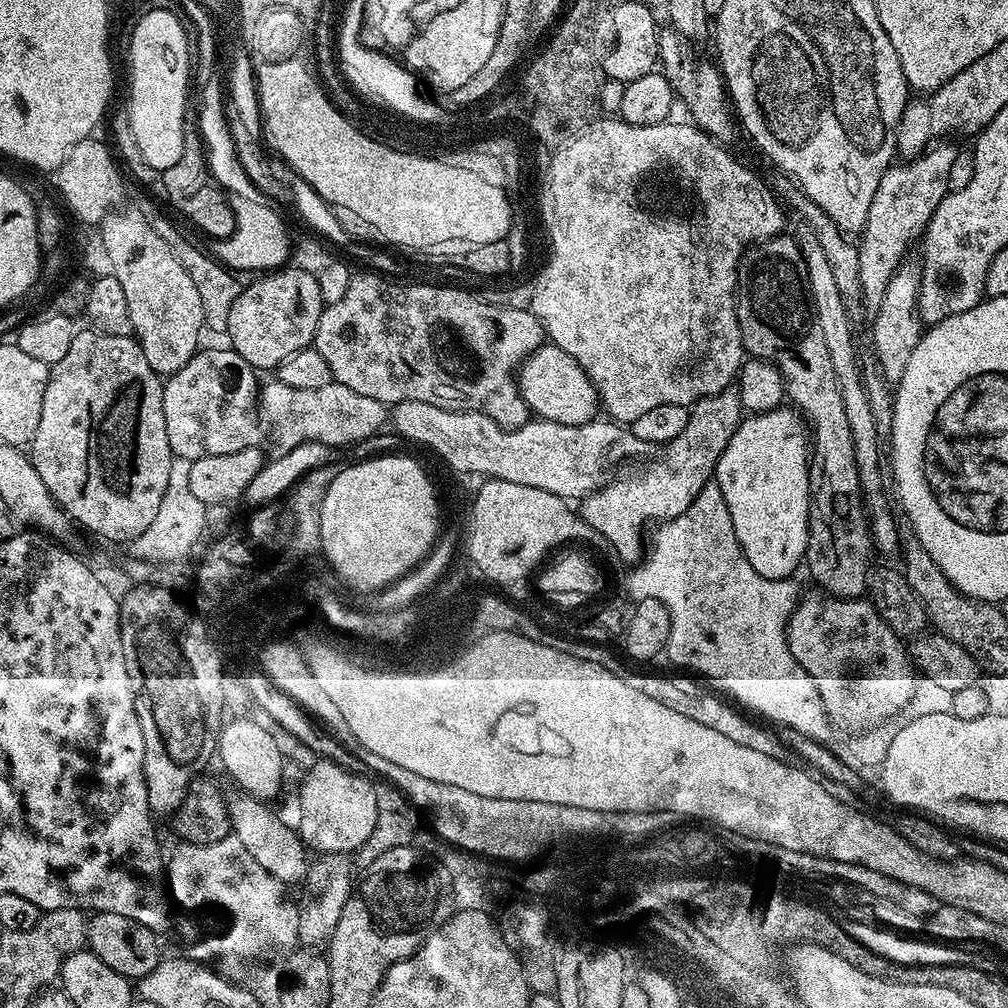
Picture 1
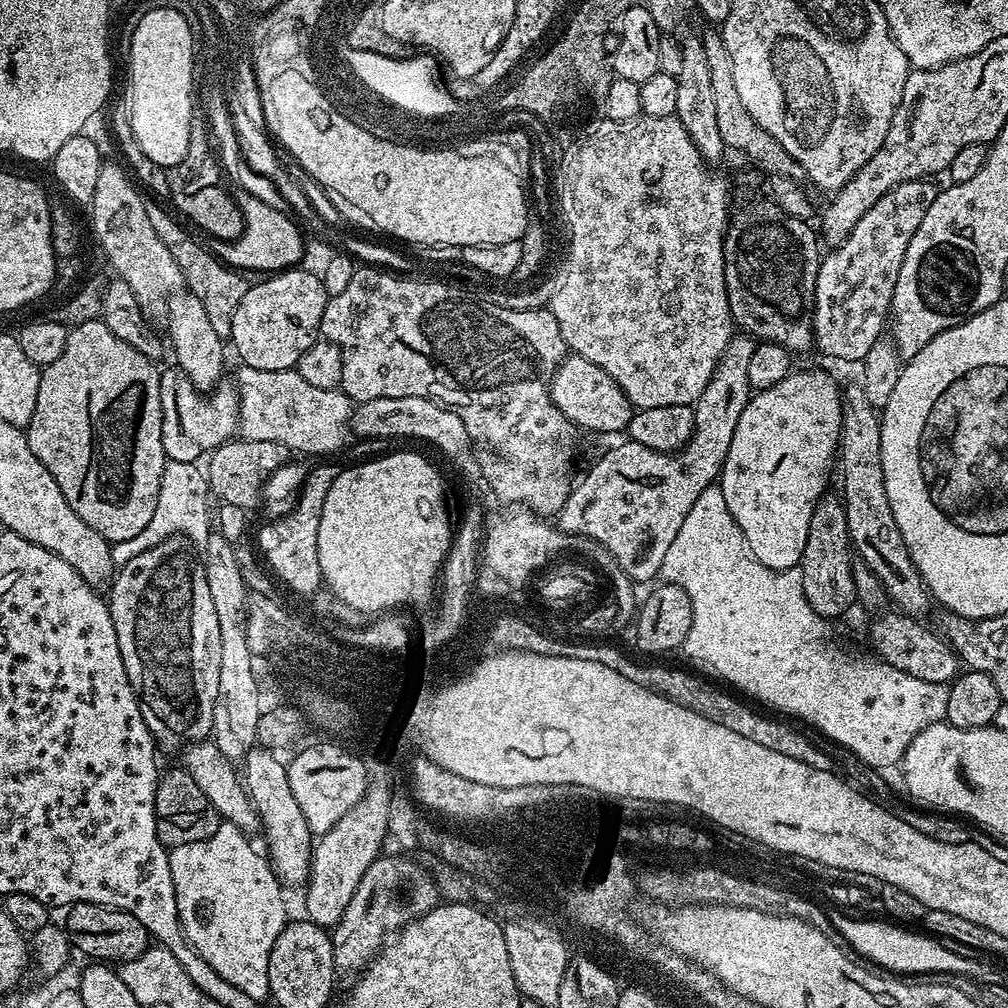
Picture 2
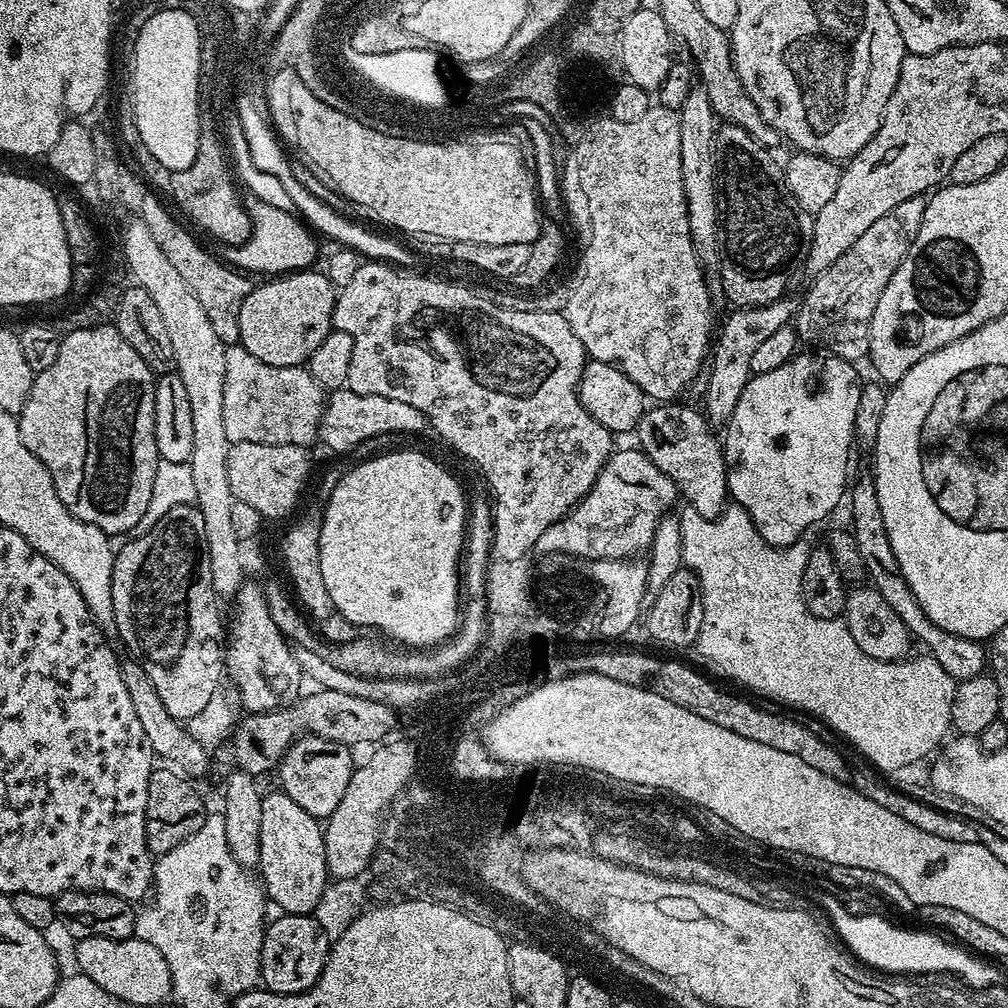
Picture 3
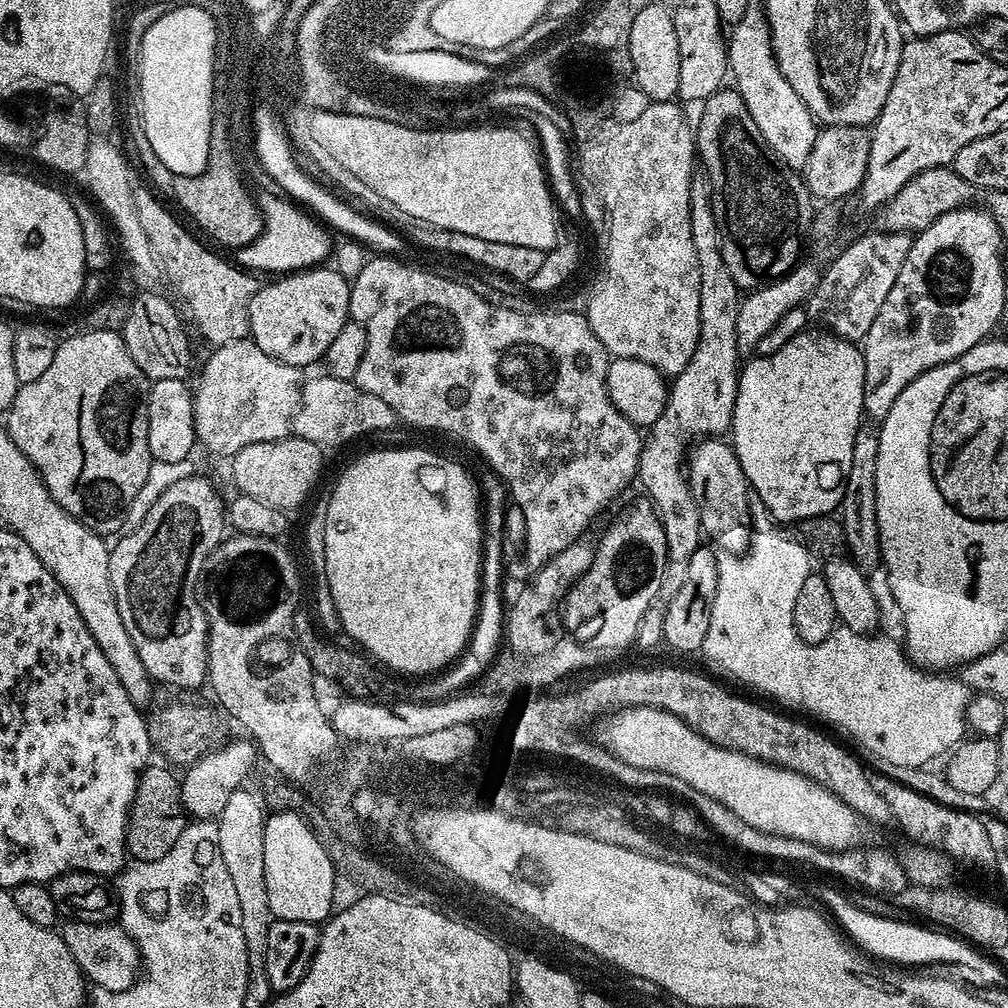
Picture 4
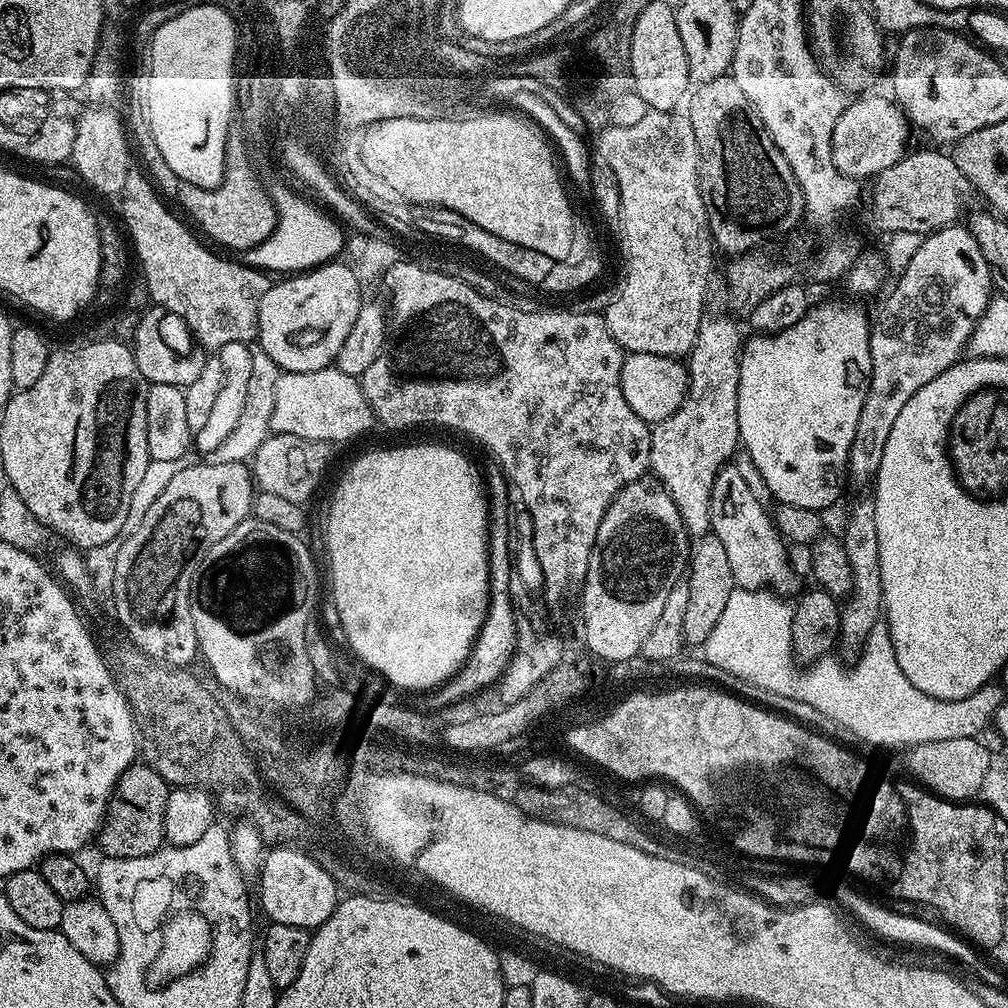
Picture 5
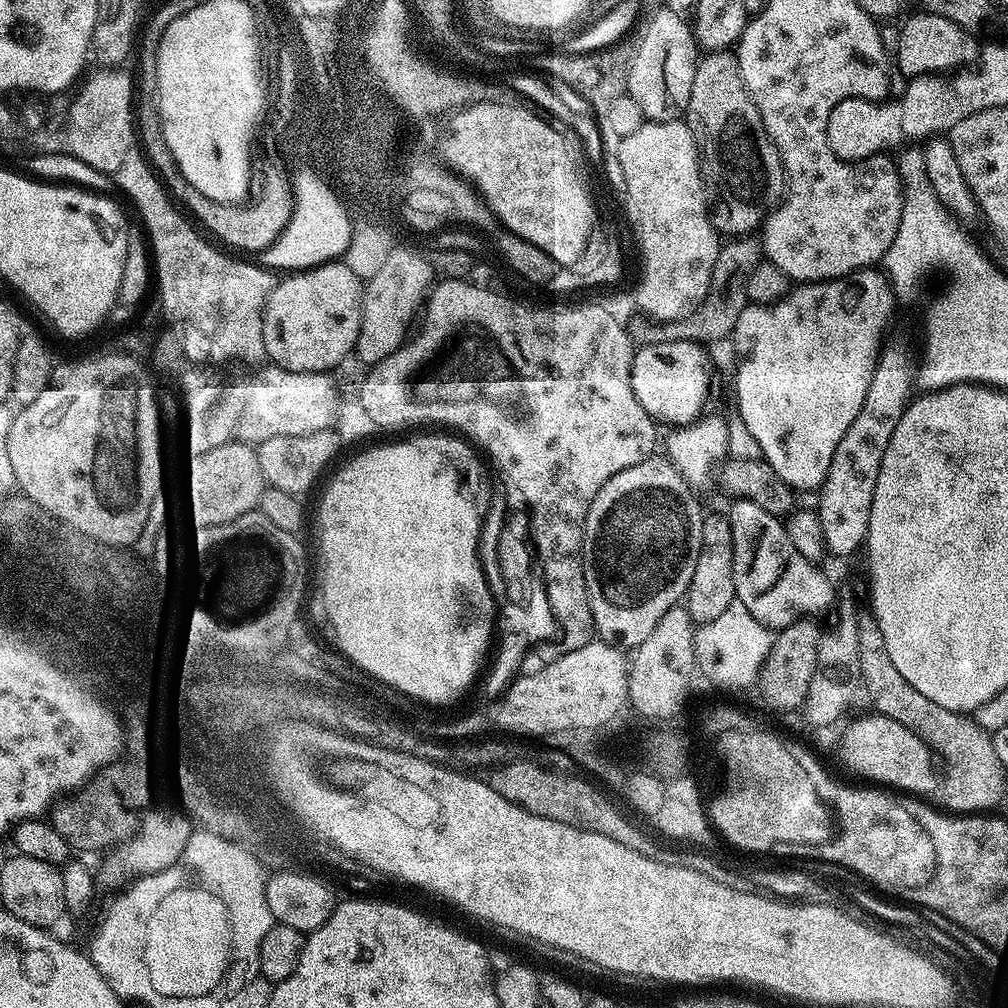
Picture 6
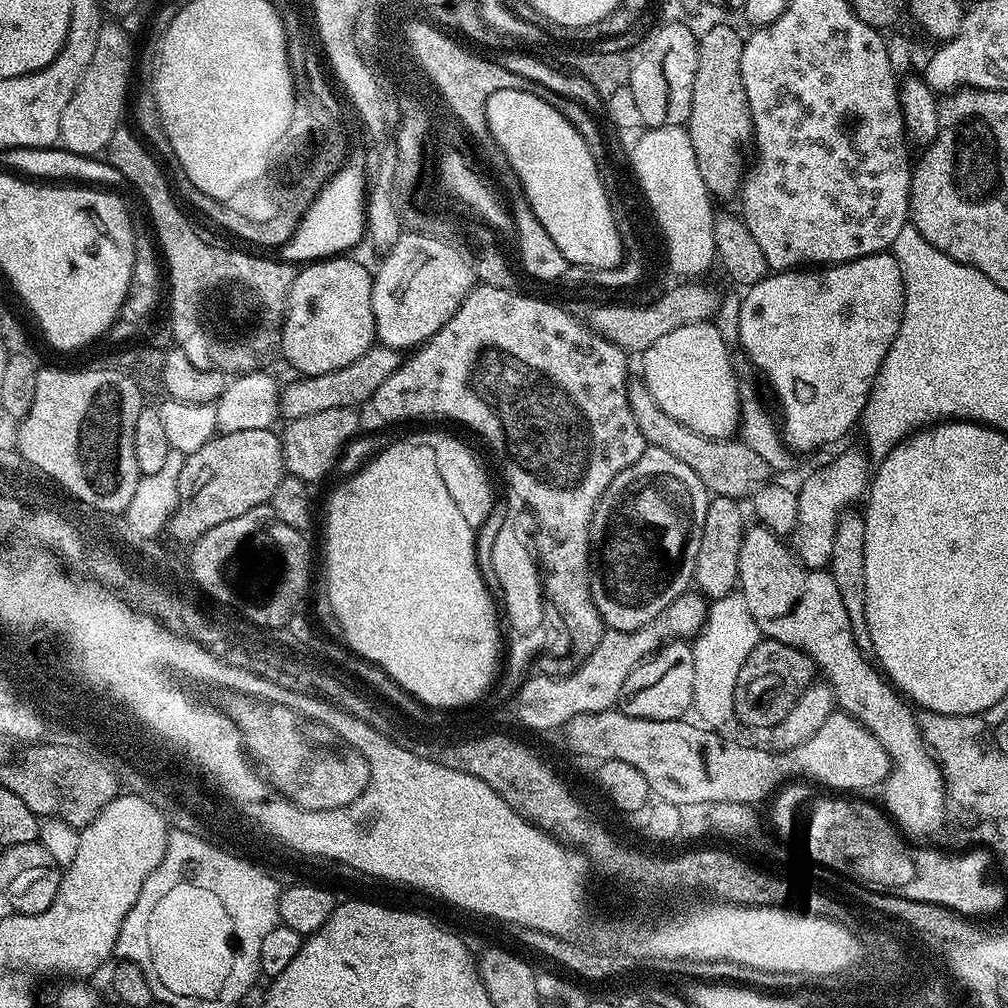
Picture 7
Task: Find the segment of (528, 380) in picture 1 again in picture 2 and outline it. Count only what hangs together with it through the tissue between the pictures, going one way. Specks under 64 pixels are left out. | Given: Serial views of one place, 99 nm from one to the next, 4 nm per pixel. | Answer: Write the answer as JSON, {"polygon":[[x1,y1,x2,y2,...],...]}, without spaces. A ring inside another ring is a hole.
{"polygon":[[575,354,565,355,557,366,548,385,548,393,564,417,583,431,585,428,588,432,623,433,634,411,618,382,614,382,614,378,610,378,602,366,594,366,594,362]]}

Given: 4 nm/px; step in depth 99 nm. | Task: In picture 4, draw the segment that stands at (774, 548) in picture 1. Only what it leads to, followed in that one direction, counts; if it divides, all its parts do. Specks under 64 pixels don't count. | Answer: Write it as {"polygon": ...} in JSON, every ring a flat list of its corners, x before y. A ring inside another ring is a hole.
{"polygon":[[805,330,799,332,782,350,774,350,774,354,762,356,753,355,752,360,739,369,736,382,736,401,734,402,734,414,732,415,732,427,730,429,730,443,736,451,738,462,748,479,749,489,766,506,772,519,781,526,799,525,800,521,815,516,827,516,835,513,840,507,840,499,844,493,846,474,850,474,850,454,854,454,854,438,856,432,862,427,864,416,864,353,851,340,843,340,841,336,833,336,827,330]]}

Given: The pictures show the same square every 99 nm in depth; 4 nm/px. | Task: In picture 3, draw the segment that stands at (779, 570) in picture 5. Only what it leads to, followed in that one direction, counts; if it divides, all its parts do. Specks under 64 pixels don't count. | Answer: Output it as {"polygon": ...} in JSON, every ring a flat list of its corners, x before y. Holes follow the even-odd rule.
{"polygon":[[660,402,655,406,649,407,644,416,639,420,634,429,634,436,637,436,638,447,641,452,646,453,668,477,676,483,679,495,689,500,691,507,706,518,715,520,724,511,729,503,728,494,728,463,724,461,724,446,721,437,712,433,713,425,709,417,703,411,691,408,688,404,681,402]]}

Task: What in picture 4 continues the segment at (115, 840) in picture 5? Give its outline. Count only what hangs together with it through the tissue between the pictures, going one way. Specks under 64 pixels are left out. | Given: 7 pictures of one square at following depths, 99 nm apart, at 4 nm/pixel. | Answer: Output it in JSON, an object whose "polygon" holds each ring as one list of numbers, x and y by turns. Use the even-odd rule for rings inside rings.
{"polygon":[[149,763,148,767,141,772,134,802,128,809,126,852,133,861,154,862,170,854,174,842,178,842,186,827,186,813,180,797,180,780,172,773,175,771,171,767,160,764]]}

